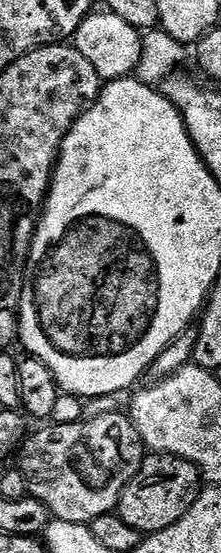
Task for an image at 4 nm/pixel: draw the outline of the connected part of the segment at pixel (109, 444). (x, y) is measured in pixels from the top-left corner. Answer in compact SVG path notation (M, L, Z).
M126 413L94 415L87 423L57 423L43 426L46 427L43 431L38 431L35 435L33 432L21 444L17 466L26 482L29 498L43 503L57 522L89 525L96 521L96 517L104 517L117 508L128 481L136 477L142 460L146 458L148 448Z

